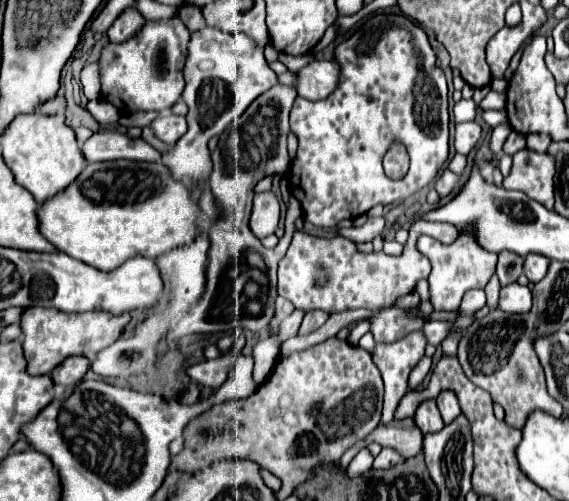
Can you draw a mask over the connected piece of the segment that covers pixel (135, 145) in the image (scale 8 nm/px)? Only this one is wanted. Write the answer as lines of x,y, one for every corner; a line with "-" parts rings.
96,132
82,144
82,156
86,162
104,160
136,160
136,162
158,162
160,152
154,150
146,140
132,140
120,132

